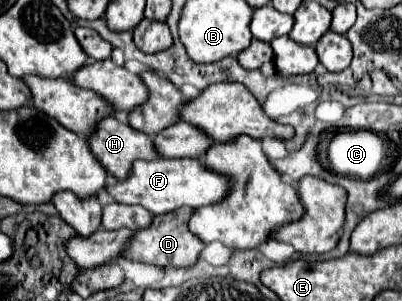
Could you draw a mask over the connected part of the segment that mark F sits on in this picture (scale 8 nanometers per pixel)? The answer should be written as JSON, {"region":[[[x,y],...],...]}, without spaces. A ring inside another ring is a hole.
{"region":[[[159,157],[155,161],[135,161],[133,171],[129,179],[115,181],[107,187],[107,193],[127,205],[143,205],[153,215],[169,213],[179,207],[203,207],[203,205],[215,205],[223,201],[227,191],[231,189],[229,177],[217,175],[211,169],[207,169],[199,159],[165,159]]]}

